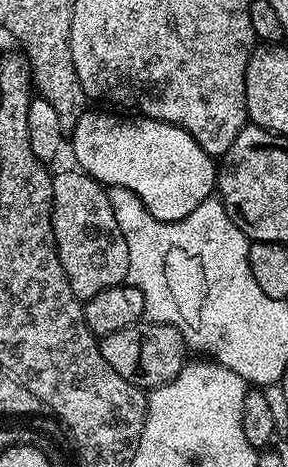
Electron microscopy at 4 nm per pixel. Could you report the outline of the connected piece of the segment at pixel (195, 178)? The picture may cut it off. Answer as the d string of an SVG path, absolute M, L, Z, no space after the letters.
M86 110L78 118L78 122L70 129L70 152L72 148L72 156L75 167L81 172L87 172L88 175L93 176L94 179L99 180L105 186L112 188L125 188L134 194L138 194L138 198L142 202L142 206L146 206L146 210L150 210L150 214L154 214L154 218L159 220L181 220L186 218L196 209L207 196L213 195L216 192L216 169L218 167L217 161L206 150L202 150L202 146L198 146L198 142L194 142L194 138L190 138L190 134L186 130L182 130L173 124L167 122L158 122L157 120L150 120L147 118L133 118L128 114L120 114L124 116L115 116L112 112L92 112L93 110Z

